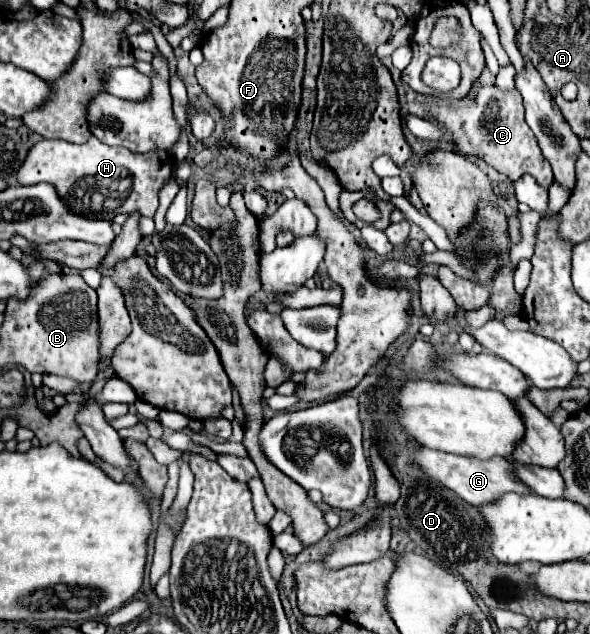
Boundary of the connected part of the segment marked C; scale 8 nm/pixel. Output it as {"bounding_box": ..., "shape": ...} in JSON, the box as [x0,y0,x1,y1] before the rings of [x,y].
{"bounding_box":[428,87,552,187],"shape":[[[482,87],[472,103],[462,107],[448,105],[430,105],[428,111],[444,123],[446,131],[452,137],[452,143],[462,149],[466,155],[480,155],[490,165],[498,165],[498,171],[504,173],[510,181],[520,179],[522,175],[532,175],[542,187],[552,185],[552,169],[550,163],[540,153],[536,137],[532,129],[524,121],[522,97],[518,91],[498,91],[496,87]]]}

